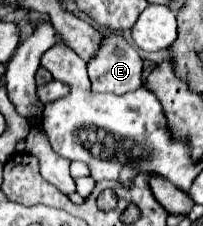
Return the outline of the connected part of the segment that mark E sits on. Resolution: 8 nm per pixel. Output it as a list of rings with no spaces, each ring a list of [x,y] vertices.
[[[107,34],[87,66],[91,92],[127,94],[143,84],[143,60],[137,48],[125,42],[121,34]]]

